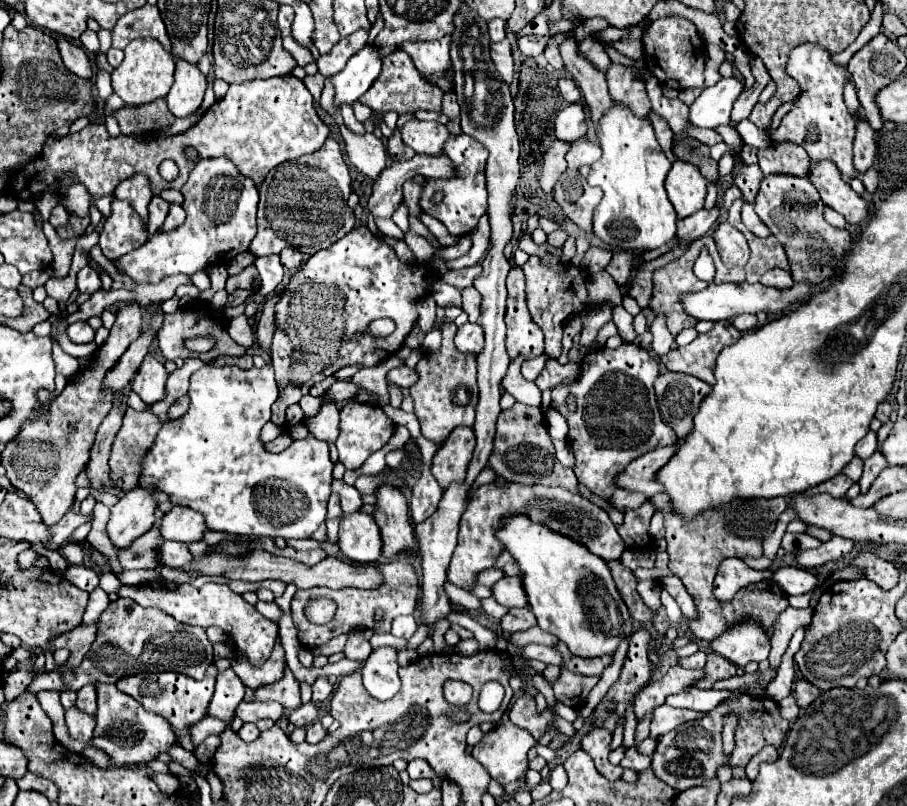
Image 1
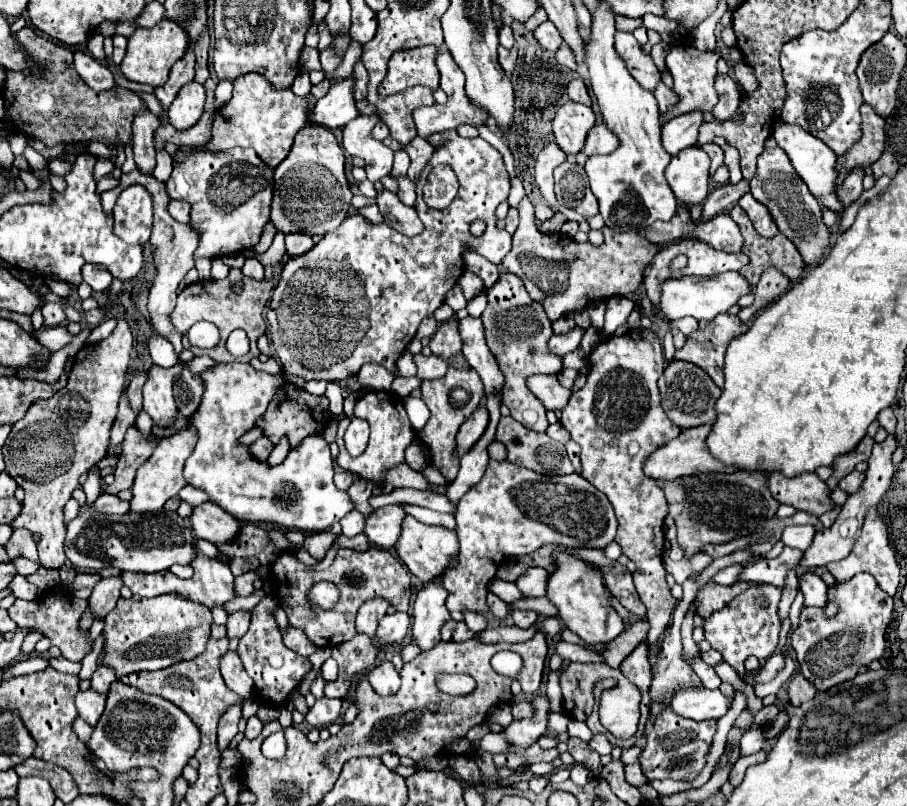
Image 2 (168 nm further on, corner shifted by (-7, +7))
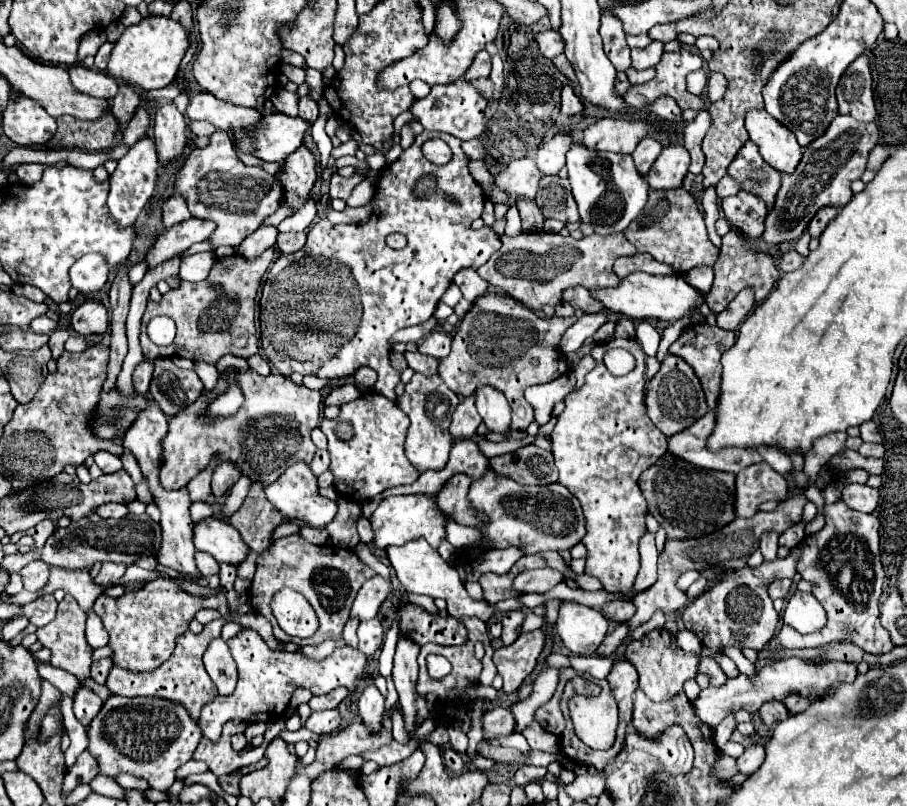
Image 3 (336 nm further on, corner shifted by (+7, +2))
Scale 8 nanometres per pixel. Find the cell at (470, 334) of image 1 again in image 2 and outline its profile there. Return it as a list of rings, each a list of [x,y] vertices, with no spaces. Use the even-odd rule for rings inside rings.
[[[466,317],[466,319],[460,319],[458,325],[460,325],[460,335],[462,335],[462,355],[466,357],[470,367],[476,369],[476,373],[482,377],[484,393],[486,395],[500,393],[504,379],[492,351],[486,345],[482,319]]]

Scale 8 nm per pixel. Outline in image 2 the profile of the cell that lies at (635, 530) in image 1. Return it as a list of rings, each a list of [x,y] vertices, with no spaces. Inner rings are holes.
[[[630,329],[622,337],[608,337],[600,341],[592,349],[588,365],[590,373],[586,385],[572,393],[570,401],[562,409],[560,423],[582,449],[582,477],[600,489],[616,511],[616,543],[638,567],[634,573],[634,585],[648,609],[648,645],[658,647],[676,607],[662,563],[666,541],[664,519],[668,515],[668,505],[658,483],[644,477],[642,465],[654,449],[678,437],[682,431],[668,419],[660,405],[656,383],[664,371],[662,343],[650,329]]]

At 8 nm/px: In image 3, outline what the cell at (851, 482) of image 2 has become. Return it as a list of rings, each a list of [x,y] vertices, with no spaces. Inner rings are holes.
[[[848,484],[842,490],[842,502],[846,502],[852,510],[872,514],[878,508],[880,494],[876,488],[870,488],[866,484]]]

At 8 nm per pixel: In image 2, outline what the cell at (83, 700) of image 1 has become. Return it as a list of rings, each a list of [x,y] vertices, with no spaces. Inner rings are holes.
[[[98,667],[90,681],[92,681],[92,691],[96,691],[96,693],[108,693],[112,681],[116,681],[116,675],[112,673],[112,669]]]

